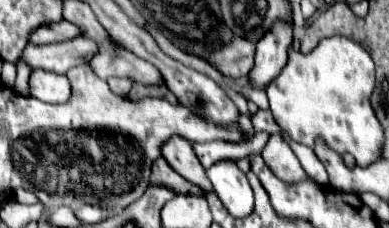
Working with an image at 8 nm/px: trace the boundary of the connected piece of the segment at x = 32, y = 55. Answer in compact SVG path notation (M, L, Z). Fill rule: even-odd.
M77 35L69 41L61 41L53 45L27 45L21 53L21 59L31 69L67 73L71 67L91 61L95 51L97 51L95 41L89 41L87 37Z

